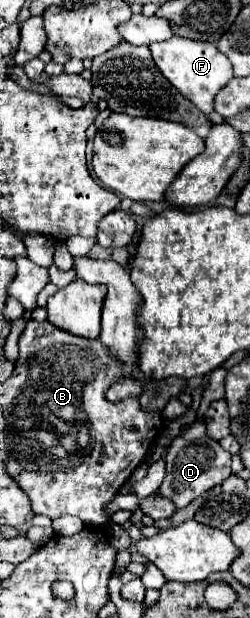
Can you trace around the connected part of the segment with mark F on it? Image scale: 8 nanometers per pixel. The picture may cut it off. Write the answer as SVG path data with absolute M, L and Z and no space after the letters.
M171 36L169 40L155 42L149 48L161 74L199 110L203 110L205 114L211 114L215 94L233 78L229 58L225 58L225 54L221 54L217 46L211 42L195 42L181 36Z

